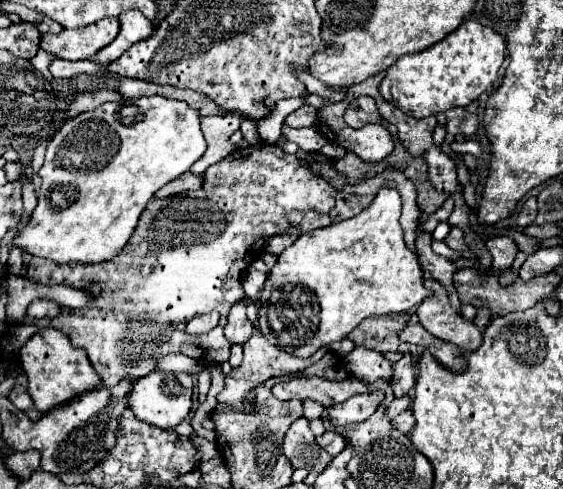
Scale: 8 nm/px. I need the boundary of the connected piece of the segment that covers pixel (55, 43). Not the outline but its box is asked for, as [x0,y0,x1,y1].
[41,18,119,60]

